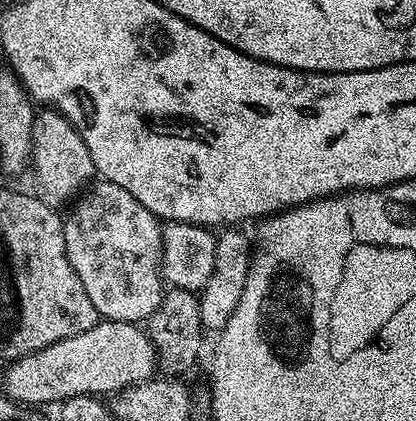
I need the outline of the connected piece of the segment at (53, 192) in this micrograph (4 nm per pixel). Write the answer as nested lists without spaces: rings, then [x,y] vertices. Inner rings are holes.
[[[54,108],[41,109],[35,118],[32,129],[32,173],[36,176],[37,195],[43,202],[52,209],[59,209],[60,206],[69,205],[88,185],[88,180],[95,177],[96,169],[91,159],[90,150],[82,135],[78,133],[60,112]]]

